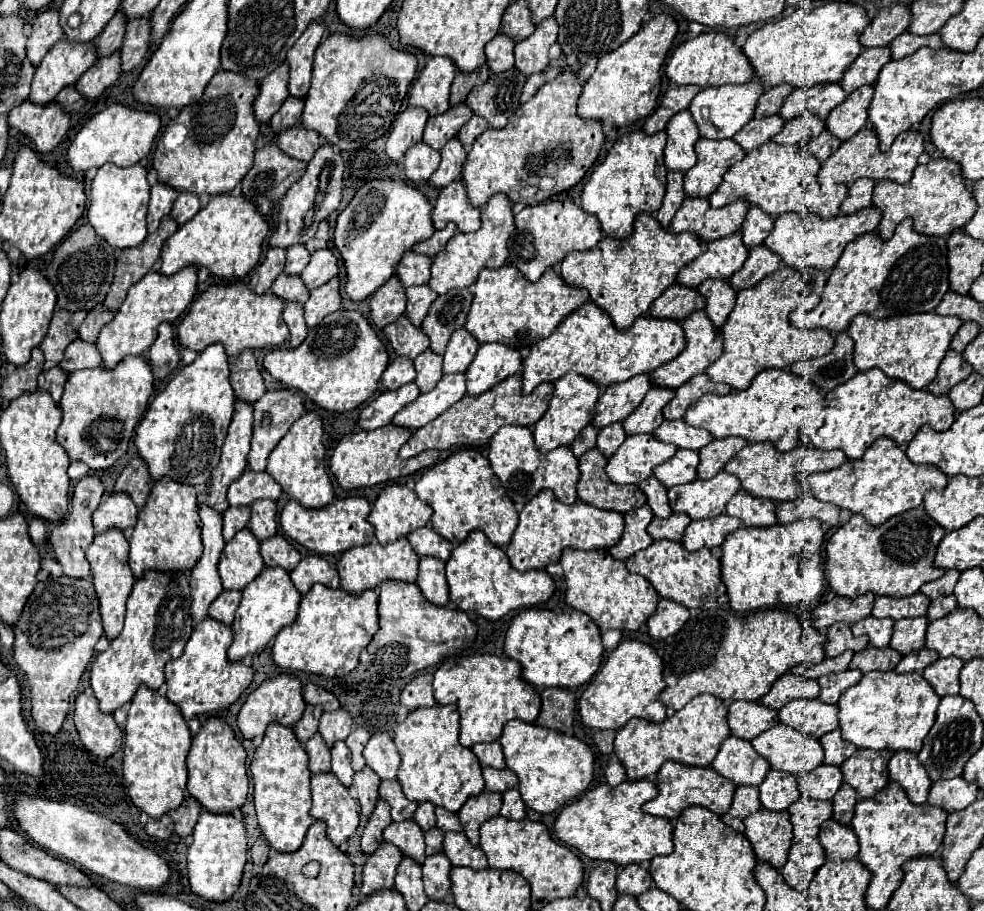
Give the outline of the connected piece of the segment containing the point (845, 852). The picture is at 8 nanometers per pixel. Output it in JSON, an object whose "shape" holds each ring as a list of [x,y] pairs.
{"shape":[[[834,819],[822,823],[818,839],[830,861],[850,861],[858,855],[858,839],[854,831],[846,825],[836,823]]]}

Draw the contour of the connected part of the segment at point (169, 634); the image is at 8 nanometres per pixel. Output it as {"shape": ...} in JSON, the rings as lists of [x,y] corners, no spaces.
{"shape":[[[146,571],[144,577],[134,583],[126,605],[128,609],[122,633],[104,653],[96,655],[90,669],[90,687],[104,713],[112,715],[116,709],[132,701],[140,685],[160,689],[164,683],[164,665],[182,655],[192,635],[188,581],[188,573]]]}

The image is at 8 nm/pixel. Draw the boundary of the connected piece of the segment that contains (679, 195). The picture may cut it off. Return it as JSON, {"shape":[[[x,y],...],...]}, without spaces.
{"shape":[[[668,171],[668,185],[666,185],[666,195],[662,201],[662,207],[658,209],[658,213],[654,215],[656,221],[660,223],[662,229],[668,229],[672,217],[676,215],[676,211],[680,209],[682,201],[686,199],[684,187],[682,187],[682,173],[680,171]]]}

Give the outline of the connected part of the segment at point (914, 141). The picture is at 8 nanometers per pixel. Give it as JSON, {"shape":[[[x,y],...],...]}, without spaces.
{"shape":[[[862,129],[858,131],[852,139],[844,141],[838,151],[834,155],[828,157],[826,163],[822,163],[822,169],[818,173],[818,181],[820,183],[840,183],[840,185],[852,185],[856,179],[868,177],[874,181],[894,181],[894,183],[908,183],[912,179],[912,171],[918,165],[918,157],[924,151],[924,141],[922,135],[918,131],[904,131],[902,135],[898,135],[892,143],[892,147],[882,153],[878,149],[878,137],[874,133],[874,129]]]}

